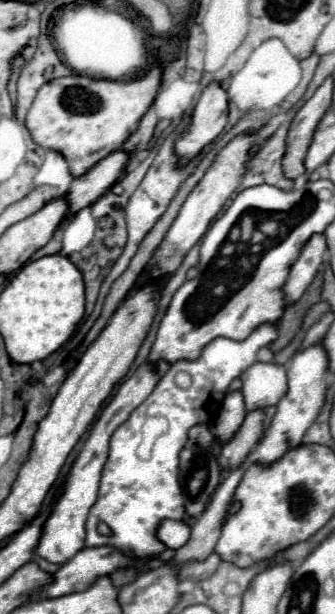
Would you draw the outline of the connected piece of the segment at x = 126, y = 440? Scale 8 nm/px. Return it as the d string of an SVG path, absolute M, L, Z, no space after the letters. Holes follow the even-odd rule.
M261 323L243 341L217 337L207 347L203 347L197 361L181 359L171 365L169 373L159 381L155 391L111 435L109 457L103 467L99 495L87 517L87 547L109 545L123 551L131 559L145 559L167 549L157 539L157 529L163 519L183 519L185 515L179 487L179 453L187 443L189 429L199 423L211 423L217 417L229 383L257 361L255 355L261 347L271 345L275 339L277 325ZM181 371L189 373L191 377L191 385L187 389L181 389L175 383L175 375ZM149 417L163 417L167 423L167 431L163 431L151 447L143 445L143 425ZM99 521L105 521L113 529L113 537L103 537L97 533Z

